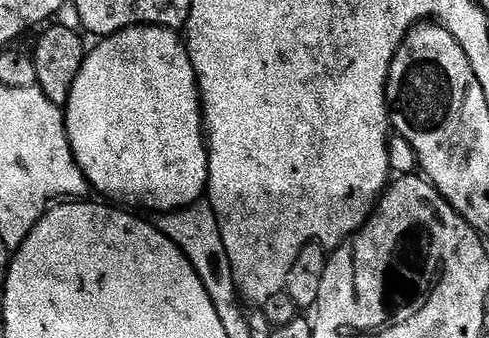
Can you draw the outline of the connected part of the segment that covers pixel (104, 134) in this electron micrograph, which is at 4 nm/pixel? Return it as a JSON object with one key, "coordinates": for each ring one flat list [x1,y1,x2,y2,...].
{"coordinates":[[134,25,131,29,122,29,120,33,112,33,104,37,99,45,90,46,89,52,84,56,83,66,73,83,73,87,67,93,65,106,65,120,67,123,67,138,71,144,71,153,79,170,83,172,88,186,100,193,100,198,114,203,119,207,126,207,131,211,143,211,148,209,152,215,161,213,173,213,177,209,185,209,194,205,206,194,207,176,209,175,209,163,207,162,207,140,203,127,202,102,199,95,199,84,195,79,193,63,187,54,184,38,174,29,163,29,160,25]]}

